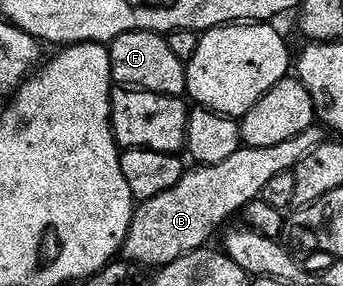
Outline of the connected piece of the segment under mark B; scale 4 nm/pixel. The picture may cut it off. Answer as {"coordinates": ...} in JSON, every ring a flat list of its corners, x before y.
{"coordinates":[[315,124,300,132,300,136,292,136,292,140,284,140,281,144,269,148,243,146,232,152,224,164,195,165,194,170,187,169,176,188,168,188,168,192,160,192,160,196,152,196,152,200,137,203,121,257,142,268,161,268,180,260,180,256,203,249,209,243,206,241,233,214,241,215,248,204,261,198,264,188,276,176,296,169,300,160,323,140,323,127]]}

